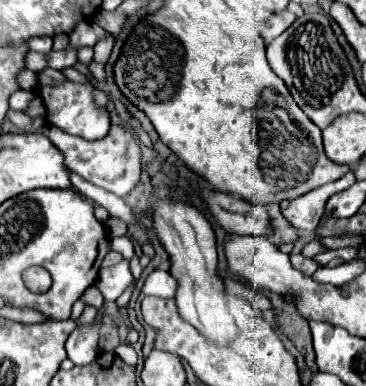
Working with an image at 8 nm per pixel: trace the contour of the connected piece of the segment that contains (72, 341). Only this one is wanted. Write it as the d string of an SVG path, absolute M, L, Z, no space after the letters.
M96 318L94 324L86 324L86 326L76 326L72 330L72 334L66 340L66 352L68 358L76 364L76 366L86 366L90 362L96 360L96 348L98 348L98 328L100 328L100 320Z

